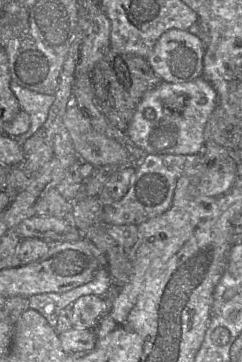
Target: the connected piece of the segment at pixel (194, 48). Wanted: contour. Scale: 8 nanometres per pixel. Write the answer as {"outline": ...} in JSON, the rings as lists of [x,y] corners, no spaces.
{"outline":[[[189,30],[164,32],[146,58],[161,81],[183,83],[203,73],[204,47],[201,39]]]}

